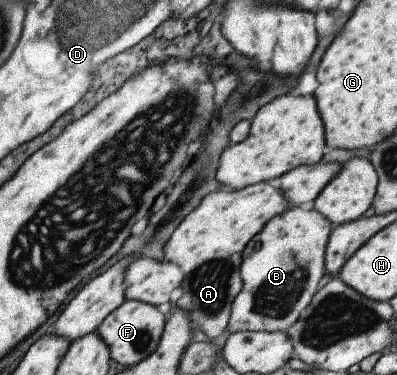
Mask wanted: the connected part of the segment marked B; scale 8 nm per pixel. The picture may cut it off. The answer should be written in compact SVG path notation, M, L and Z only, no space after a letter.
M288 207L281 214L271 217L263 228L245 245L239 265L242 289L233 299L228 325L230 333L237 331L286 331L297 320L313 294L324 272L324 250L331 232L331 223L315 209L304 212L297 207Z

